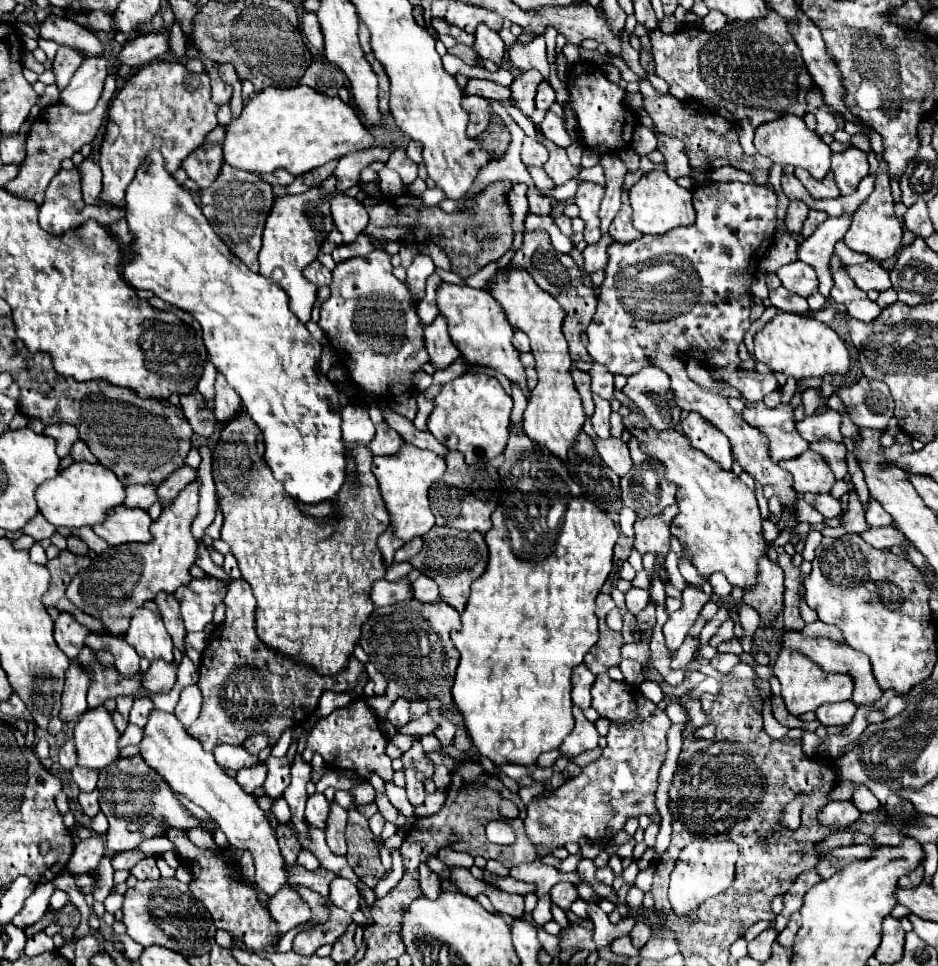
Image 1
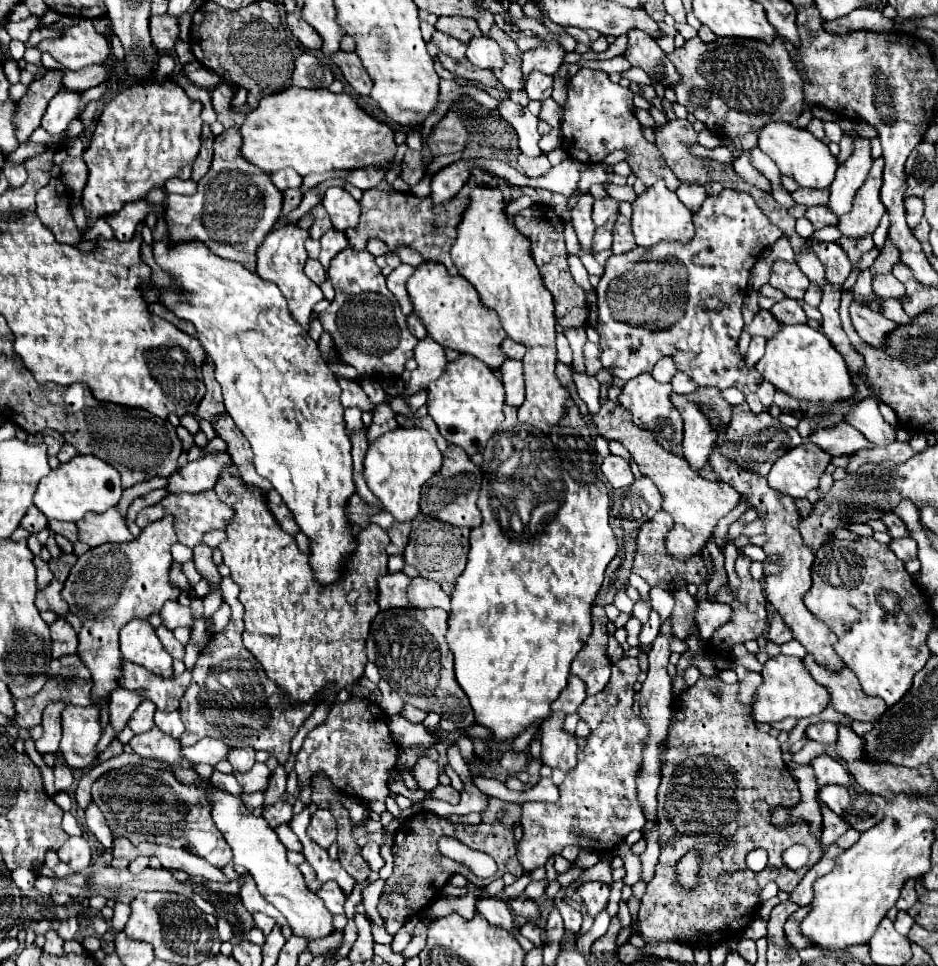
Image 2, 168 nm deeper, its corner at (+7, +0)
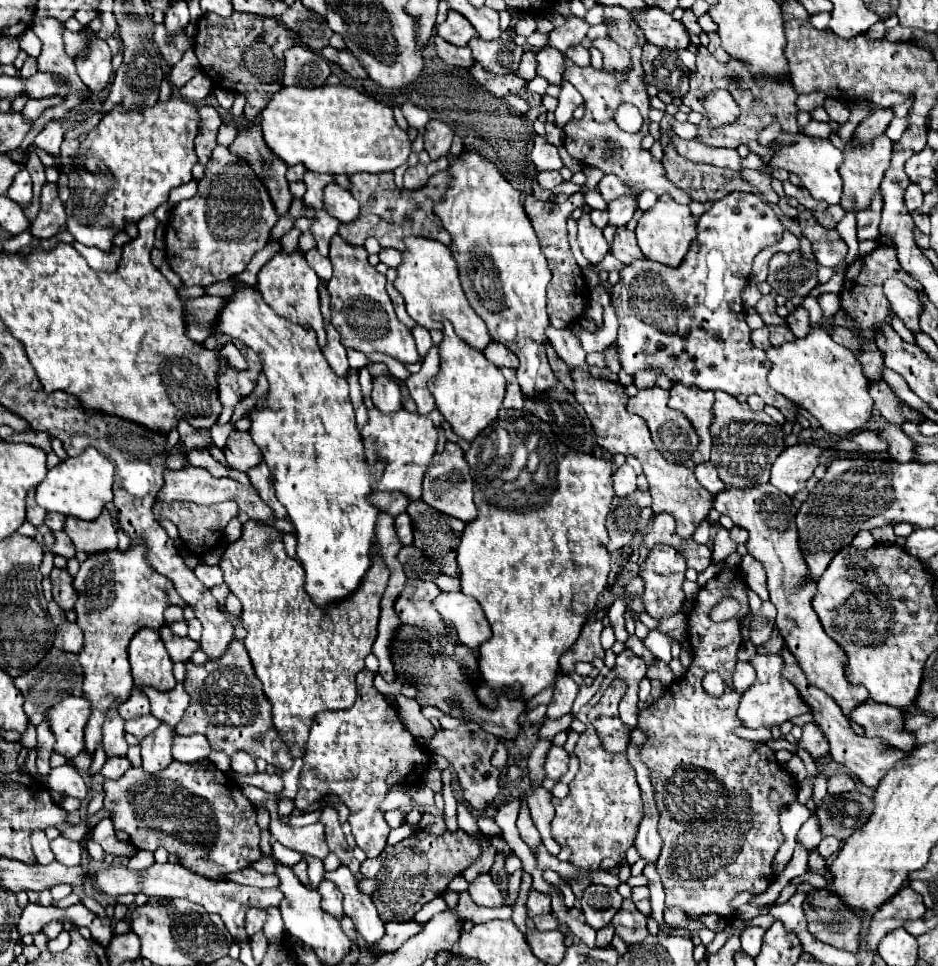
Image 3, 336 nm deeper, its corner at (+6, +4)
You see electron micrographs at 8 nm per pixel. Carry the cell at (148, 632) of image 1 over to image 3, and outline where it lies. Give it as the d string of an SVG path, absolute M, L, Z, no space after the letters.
M140 629L128 645L128 657L136 685L150 685L168 691L176 685L172 661L154 629Z

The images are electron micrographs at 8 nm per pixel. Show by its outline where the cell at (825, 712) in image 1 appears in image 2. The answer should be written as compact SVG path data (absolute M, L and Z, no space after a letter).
M813 723L807 727L805 735L813 741L833 745L837 741L837 725L835 723Z

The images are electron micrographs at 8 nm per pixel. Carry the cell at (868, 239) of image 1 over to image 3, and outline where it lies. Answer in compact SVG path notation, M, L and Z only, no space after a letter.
M886 135L876 137L874 143L862 147L862 149L850 149L848 151L848 145L846 145L844 163L840 169L840 175L844 179L844 193L842 193L840 205L844 207L846 213L860 213L860 211L868 209L876 189L880 187L880 181L882 181L886 169L890 167L890 155L892 155L892 141Z

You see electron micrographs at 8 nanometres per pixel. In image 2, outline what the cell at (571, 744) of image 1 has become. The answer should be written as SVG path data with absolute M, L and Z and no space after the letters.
M553 713L549 719L543 721L541 761L551 769L557 767L561 771L571 771L577 765L575 759L577 743L575 743L575 735L567 735L563 731L563 721L565 721L565 713Z

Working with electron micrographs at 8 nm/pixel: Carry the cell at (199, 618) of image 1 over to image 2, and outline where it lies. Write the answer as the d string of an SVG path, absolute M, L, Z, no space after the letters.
M167 601L159 613L163 625L167 629L177 629L177 627L185 627L185 625L193 625L193 617L191 617L191 609L179 605L177 601Z

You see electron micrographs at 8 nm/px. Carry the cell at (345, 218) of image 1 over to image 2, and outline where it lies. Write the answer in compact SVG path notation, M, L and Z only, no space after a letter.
M343 187L327 189L321 203L323 203L325 211L329 213L329 217L333 221L333 227L337 231L351 229L353 225L359 223L359 215L361 215L359 203Z

